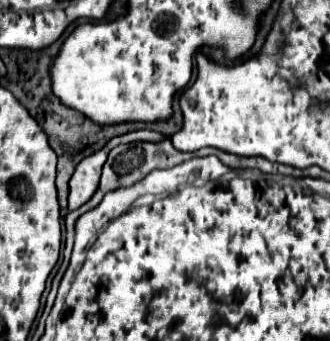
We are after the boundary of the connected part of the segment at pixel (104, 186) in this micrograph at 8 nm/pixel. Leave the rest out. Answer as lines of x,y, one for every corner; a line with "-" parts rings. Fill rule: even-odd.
166,139
166,141
162,141
162,143
128,143
128,145
118,145
118,147
114,147
114,149
110,151
110,155
108,155
108,161
104,163
102,177
100,177
100,185
98,185
96,193
92,195
92,199
90,199
88,203
84,203
80,209
70,211
70,213
66,215
66,233
72,235
72,233
74,233
74,223
76,223
76,219
78,219
82,213
94,209
94,207
102,201
102,197
104,197
106,193
116,191
116,189
124,189
124,187
132,187
134,183
142,181
152,169
168,169
168,167
174,167
174,165
178,165
178,163
182,163
182,161
192,159
194,155
196,155
196,153
180,153
180,151
176,151
176,149
172,147
170,139

